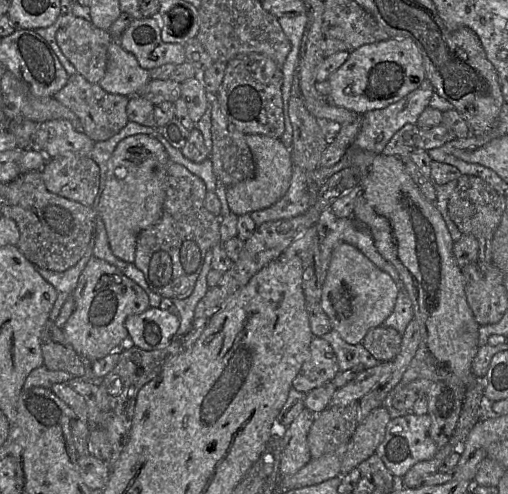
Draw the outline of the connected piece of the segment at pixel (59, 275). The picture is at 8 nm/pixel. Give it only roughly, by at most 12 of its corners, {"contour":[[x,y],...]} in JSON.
{"contour":[[96,226],[85,254],[73,267],[53,272],[36,267],[53,285],[57,299],[49,320],[56,320],[73,294],[81,272],[93,257]]}

